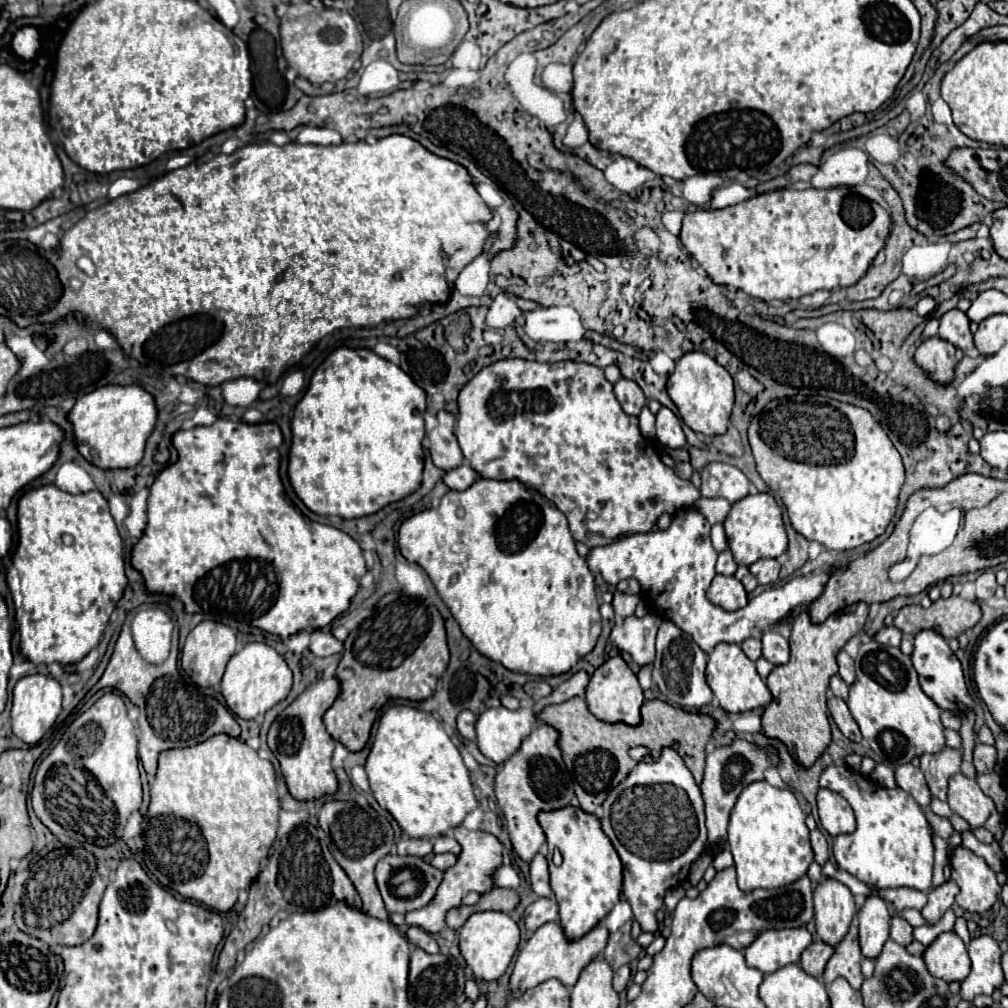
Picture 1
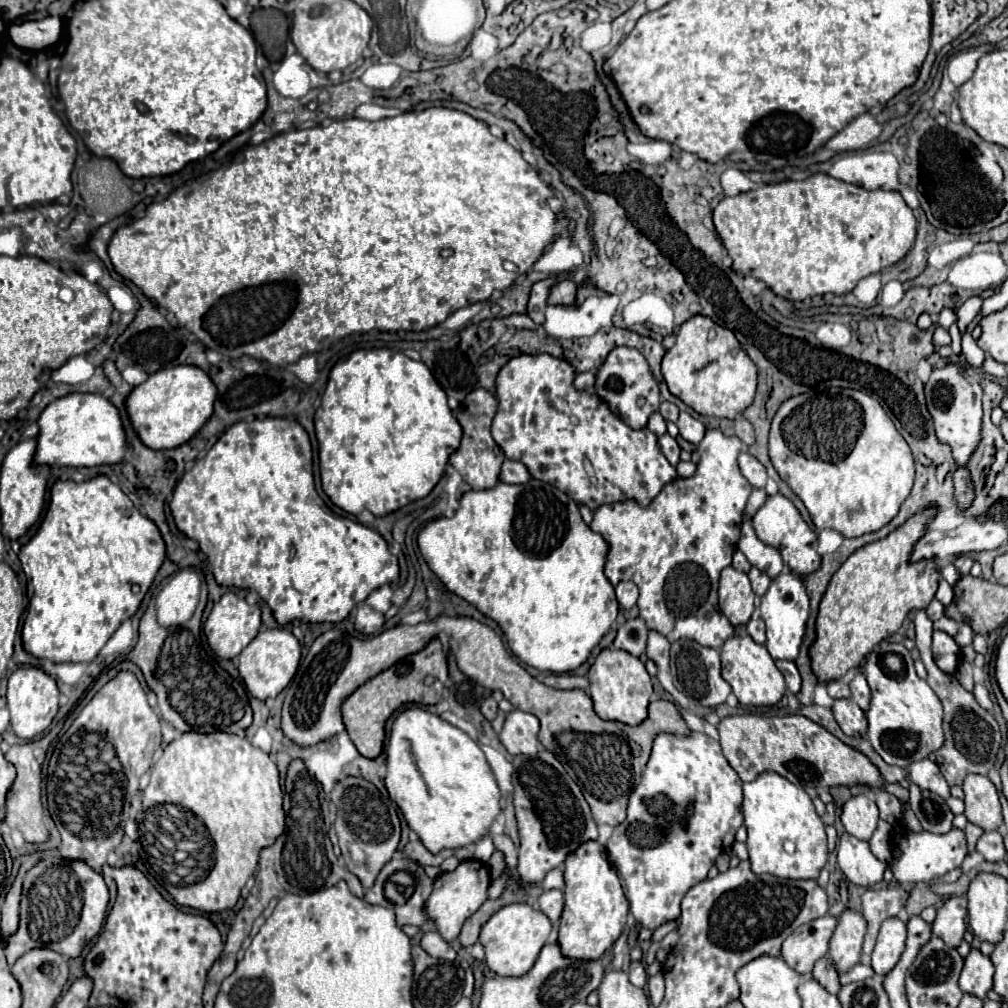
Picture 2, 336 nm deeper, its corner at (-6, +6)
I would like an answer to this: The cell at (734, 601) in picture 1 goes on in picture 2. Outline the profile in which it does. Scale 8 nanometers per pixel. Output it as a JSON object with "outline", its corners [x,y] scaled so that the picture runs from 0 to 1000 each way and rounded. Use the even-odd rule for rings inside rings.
{"outline":[[[720,563],[714,570],[714,604],[722,612],[722,616],[732,622],[738,620],[748,608],[748,586],[744,582],[744,574],[740,568],[730,566],[728,563]]]}

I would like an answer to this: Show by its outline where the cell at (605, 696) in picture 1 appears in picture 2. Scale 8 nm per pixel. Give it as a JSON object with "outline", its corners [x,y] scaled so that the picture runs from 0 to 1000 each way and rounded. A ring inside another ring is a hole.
{"outline":[[[601,642],[585,662],[583,676],[585,676],[589,705],[593,707],[593,711],[603,715],[615,715],[621,719],[635,719],[641,713],[641,701],[647,689],[647,678],[639,658],[633,652],[625,650],[623,646]]]}

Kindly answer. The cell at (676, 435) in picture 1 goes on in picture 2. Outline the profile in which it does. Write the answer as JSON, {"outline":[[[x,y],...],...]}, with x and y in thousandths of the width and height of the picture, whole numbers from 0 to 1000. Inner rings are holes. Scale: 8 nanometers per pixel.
{"outline":[[[677,408],[675,410],[675,416],[673,416],[673,428],[675,428],[675,432],[681,436],[681,438],[685,438],[685,439],[688,439],[688,441],[692,441],[694,439],[694,436],[698,434],[698,428],[700,428],[700,424],[698,424],[698,420],[696,418],[692,418],[692,416],[688,416],[687,412],[683,412],[681,408]]]}

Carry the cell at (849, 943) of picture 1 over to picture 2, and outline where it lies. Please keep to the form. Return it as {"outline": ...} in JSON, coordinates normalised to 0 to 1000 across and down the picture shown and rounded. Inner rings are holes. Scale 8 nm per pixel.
{"outline":[[[889,876],[877,880],[865,880],[855,888],[855,908],[861,914],[857,939],[855,939],[857,949],[865,945],[875,914],[881,910],[889,910],[891,904],[897,900],[899,892],[901,892],[899,882]]]}

